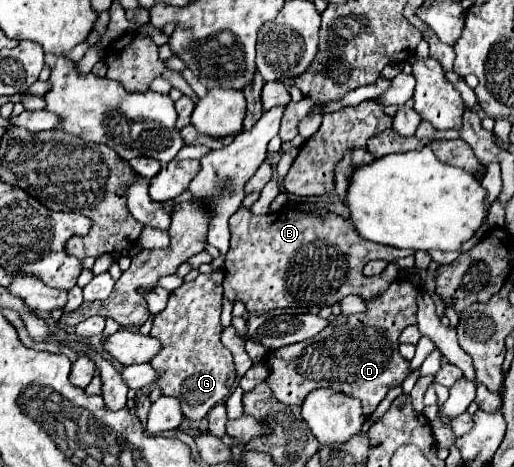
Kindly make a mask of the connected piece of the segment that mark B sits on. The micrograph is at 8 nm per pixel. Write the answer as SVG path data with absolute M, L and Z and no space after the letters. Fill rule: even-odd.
M239 208L229 218L229 230L231 250L229 258L225 258L223 298L243 302L249 314L263 314L287 306L331 306L349 294L373 300L397 278L399 268L391 260L413 254L363 240L351 228L351 222L339 214L309 216L299 210L279 210L255 216L249 208ZM377 258L387 260L389 266L379 276L365 278L363 266Z

